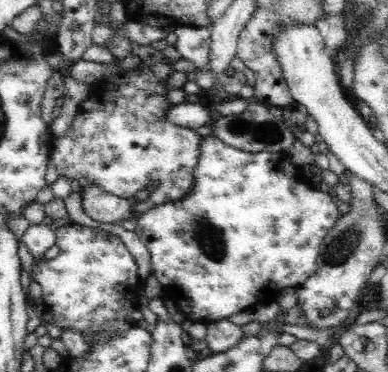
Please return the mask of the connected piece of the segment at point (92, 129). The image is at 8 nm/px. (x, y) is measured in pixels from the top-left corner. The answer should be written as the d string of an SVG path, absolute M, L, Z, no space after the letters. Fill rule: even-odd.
M121 61L106 66L108 72L92 88L91 96L83 100L73 118L73 124L64 136L54 140L50 153L50 162L59 177L69 181L87 178L87 183L98 186L101 190L121 198L133 201L133 212L138 217L154 206L165 202L175 202L185 198L191 192L191 183L195 183L195 170L199 163L200 143L202 137L192 129L176 126L166 120L166 113L172 108L167 101L171 89L164 86L163 80L173 70L173 64L161 61L156 64L142 62L136 70L127 71L121 66ZM147 190L149 197L138 201L133 198L137 192Z

